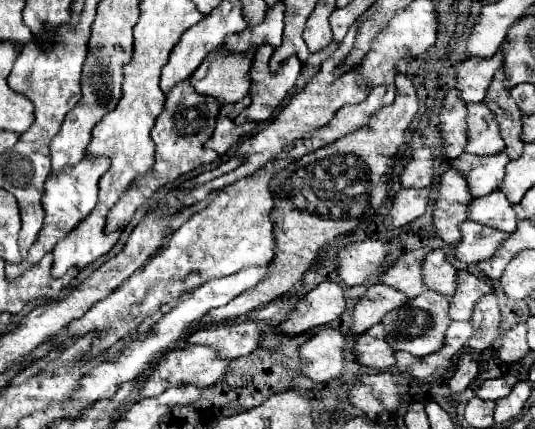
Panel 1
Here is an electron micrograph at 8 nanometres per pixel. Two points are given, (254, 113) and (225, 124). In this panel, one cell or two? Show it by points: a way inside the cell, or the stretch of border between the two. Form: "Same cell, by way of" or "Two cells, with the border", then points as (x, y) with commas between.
Two cells, with the border (248, 95), (252, 100), (251, 105), (247, 106), (237, 116), (235, 122), (238, 125), (246, 124), (247, 122), (260, 125)

